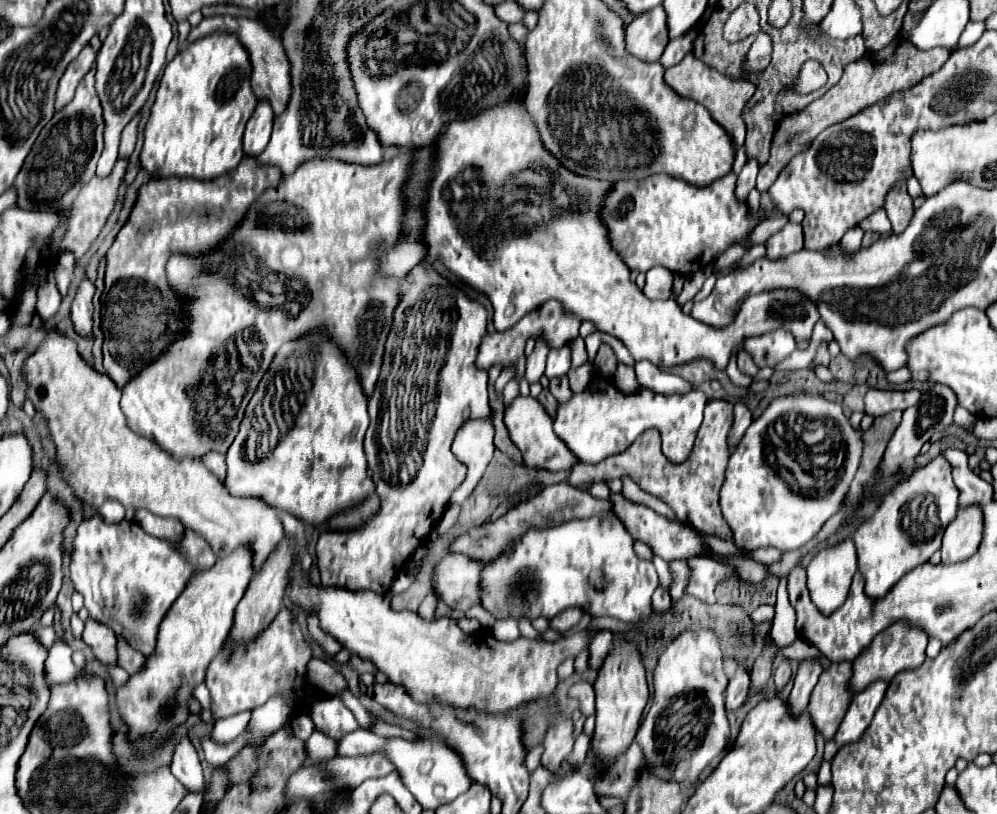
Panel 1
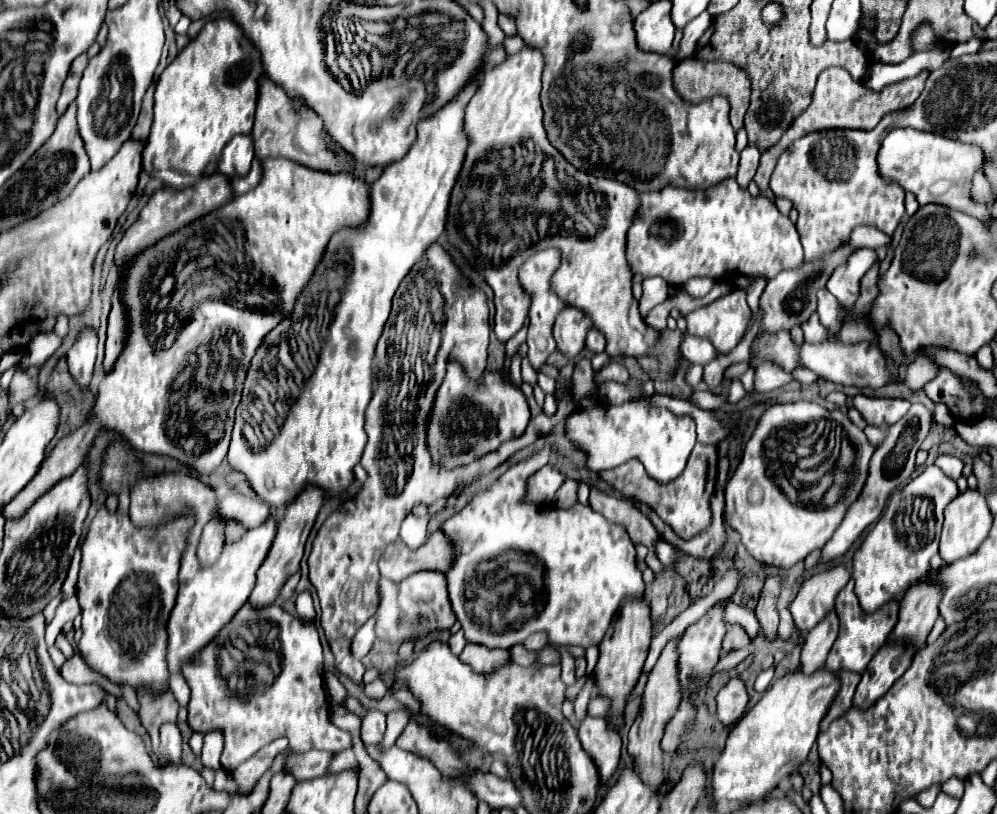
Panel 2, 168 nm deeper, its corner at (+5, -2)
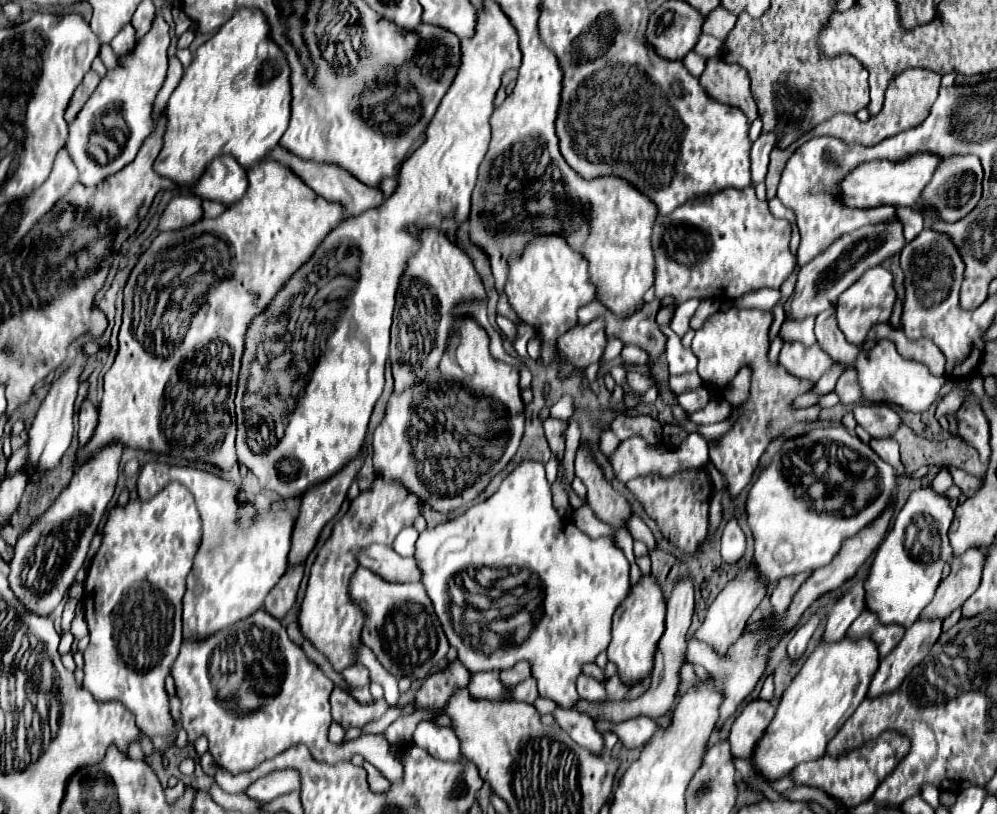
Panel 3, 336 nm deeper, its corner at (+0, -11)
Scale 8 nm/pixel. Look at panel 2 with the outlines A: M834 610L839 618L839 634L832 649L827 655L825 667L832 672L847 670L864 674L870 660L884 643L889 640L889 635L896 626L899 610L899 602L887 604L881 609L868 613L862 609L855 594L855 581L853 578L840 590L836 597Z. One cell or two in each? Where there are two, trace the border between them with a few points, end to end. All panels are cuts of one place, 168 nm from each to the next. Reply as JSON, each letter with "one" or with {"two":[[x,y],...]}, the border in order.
{"A":"one"}

